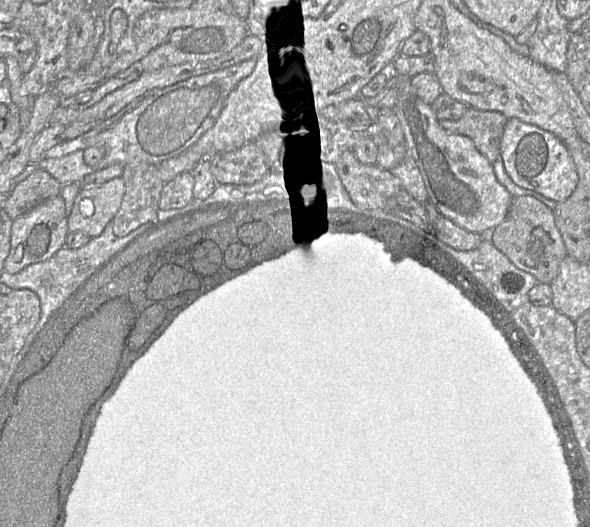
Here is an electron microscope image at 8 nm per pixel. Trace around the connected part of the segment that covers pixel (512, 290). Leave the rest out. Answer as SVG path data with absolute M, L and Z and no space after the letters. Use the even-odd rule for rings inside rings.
M490 229L490 233L481 234L483 236L481 244L477 248L468 251L456 250L450 247L442 242L433 230L425 231L426 236L422 236L432 240L443 250L449 252L463 263L511 312L514 312L524 303L529 302L529 291L540 283L534 275L519 269L493 244L491 236L493 235L494 229Z

